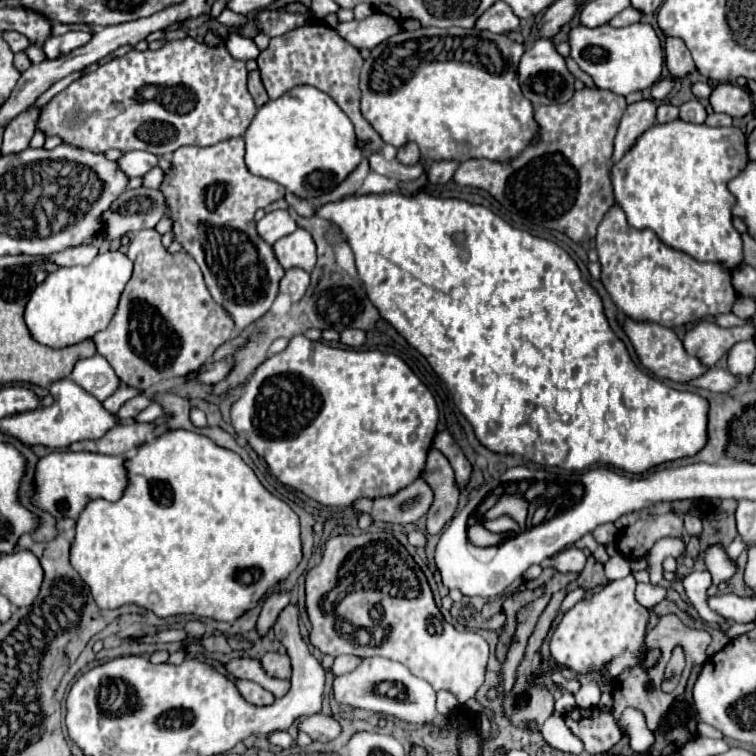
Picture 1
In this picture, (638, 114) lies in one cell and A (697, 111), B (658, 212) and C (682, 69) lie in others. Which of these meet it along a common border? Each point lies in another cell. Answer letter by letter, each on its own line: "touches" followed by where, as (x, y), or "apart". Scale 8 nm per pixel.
A: apart
B: touches (634, 142)
C: apart

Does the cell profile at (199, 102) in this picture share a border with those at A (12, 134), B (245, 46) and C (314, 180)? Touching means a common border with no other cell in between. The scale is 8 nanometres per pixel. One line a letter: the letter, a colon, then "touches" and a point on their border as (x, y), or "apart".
A: touches (38, 118)
B: touches (232, 55)
C: touches (251, 121)

